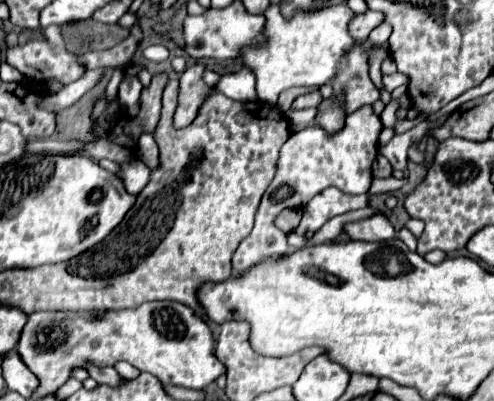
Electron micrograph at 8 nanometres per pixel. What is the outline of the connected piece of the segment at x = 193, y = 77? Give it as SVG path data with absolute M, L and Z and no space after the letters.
M196 63L190 66L180 77L180 97L178 97L178 109L174 115L174 125L176 127L186 127L194 121L204 97L210 95L210 87L202 83L202 65Z

